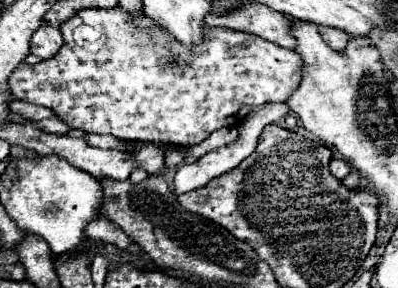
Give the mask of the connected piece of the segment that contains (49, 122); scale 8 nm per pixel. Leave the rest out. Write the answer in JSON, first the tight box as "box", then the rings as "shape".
{"box":[37,117,71,133],"shape":[[[49,117],[49,119],[43,119],[43,121],[39,121],[37,123],[43,131],[49,131],[49,133],[69,133],[71,129],[69,129],[69,125],[63,121],[63,119],[59,119],[59,117]]]}

